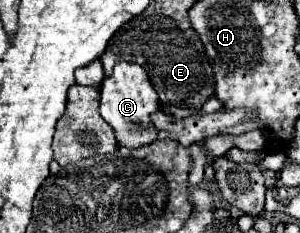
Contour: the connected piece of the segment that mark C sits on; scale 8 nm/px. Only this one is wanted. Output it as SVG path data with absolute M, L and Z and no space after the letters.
M134 62L116 64L114 74L106 78L100 88L100 116L114 128L116 142L126 148L152 144L158 136L156 126L150 122L150 114L154 112L158 112L158 94L152 88L144 68Z

